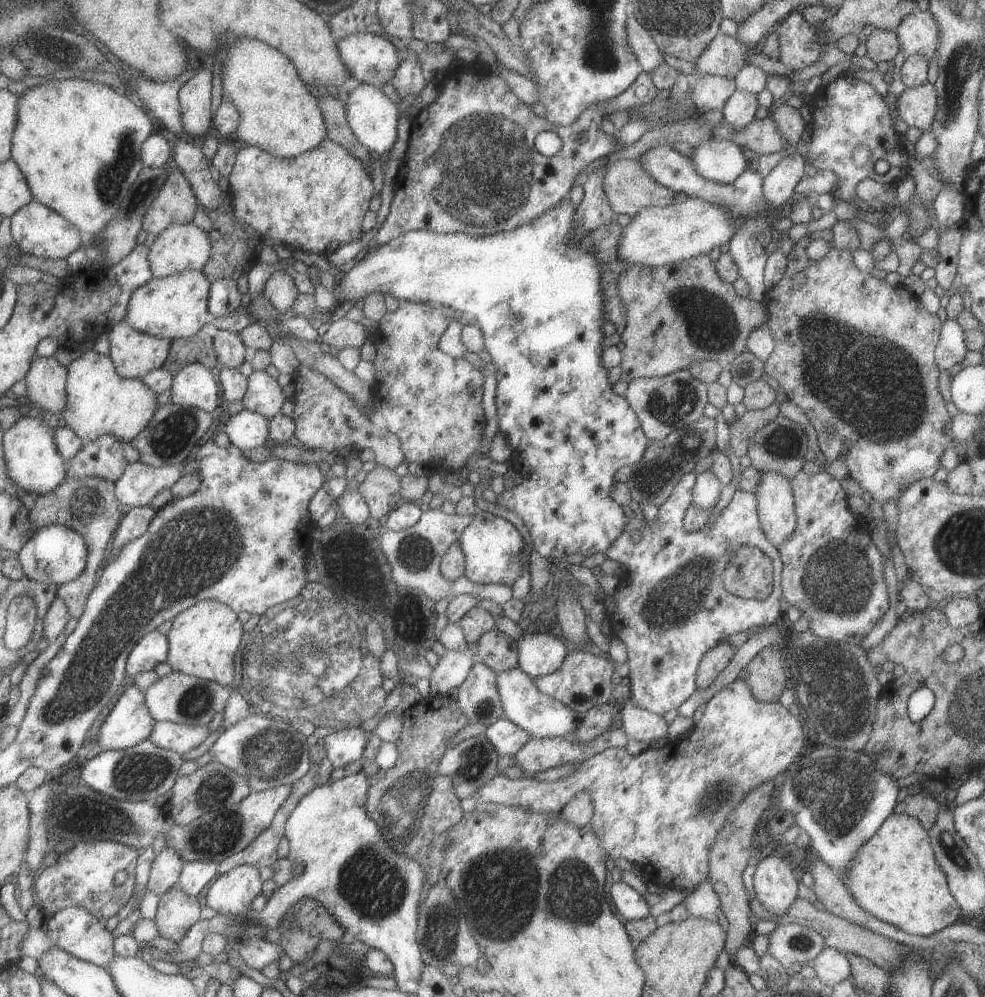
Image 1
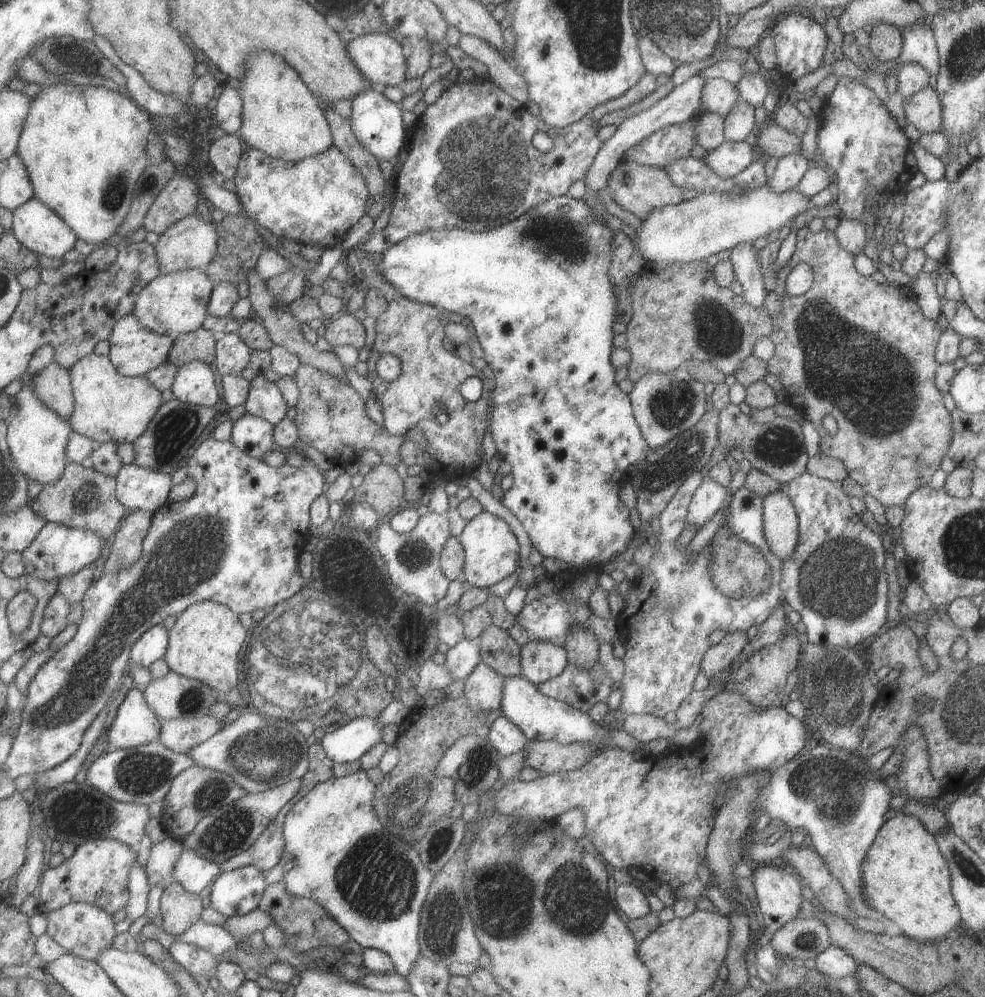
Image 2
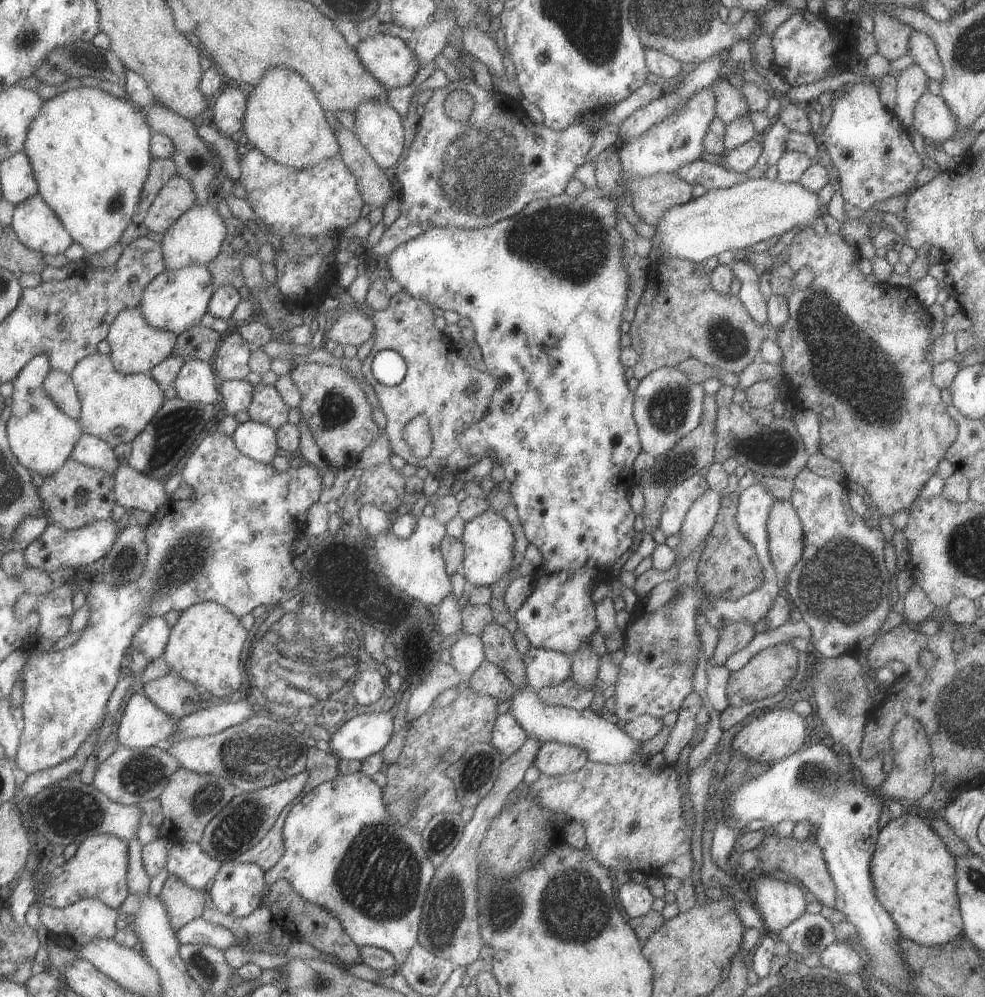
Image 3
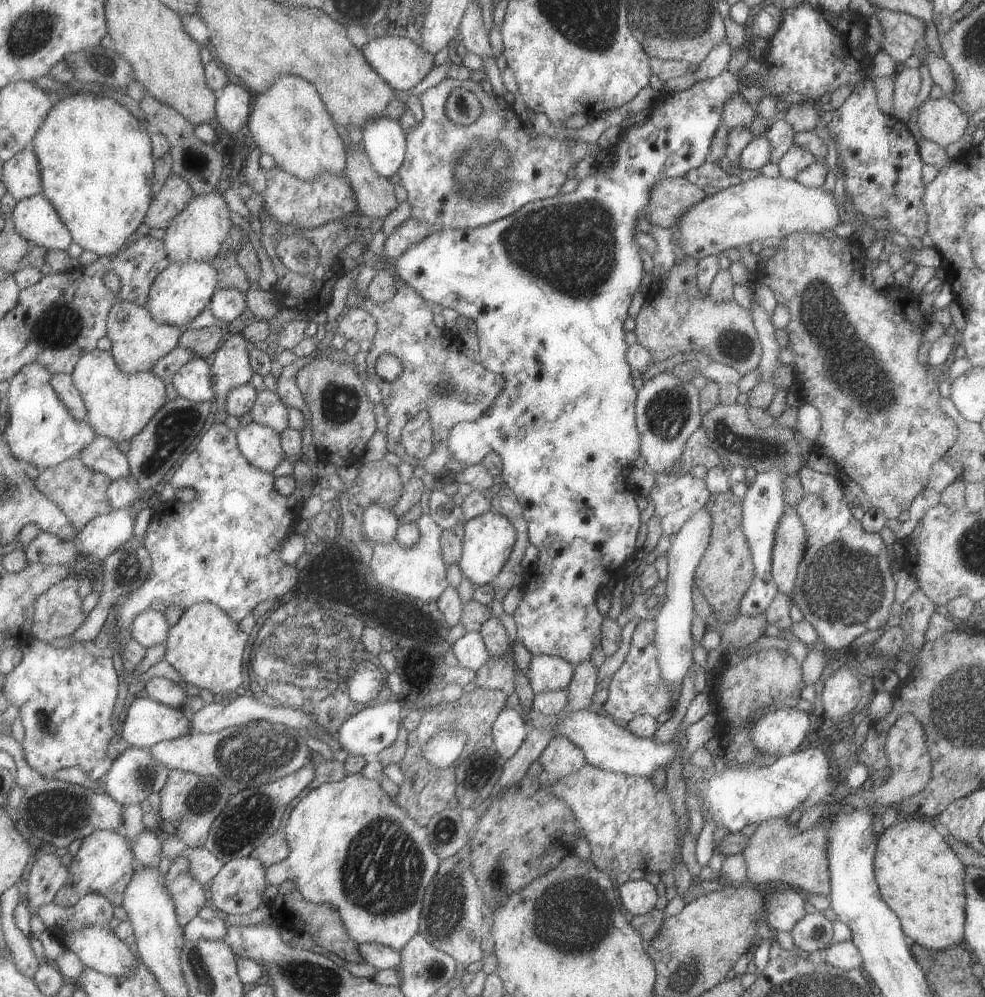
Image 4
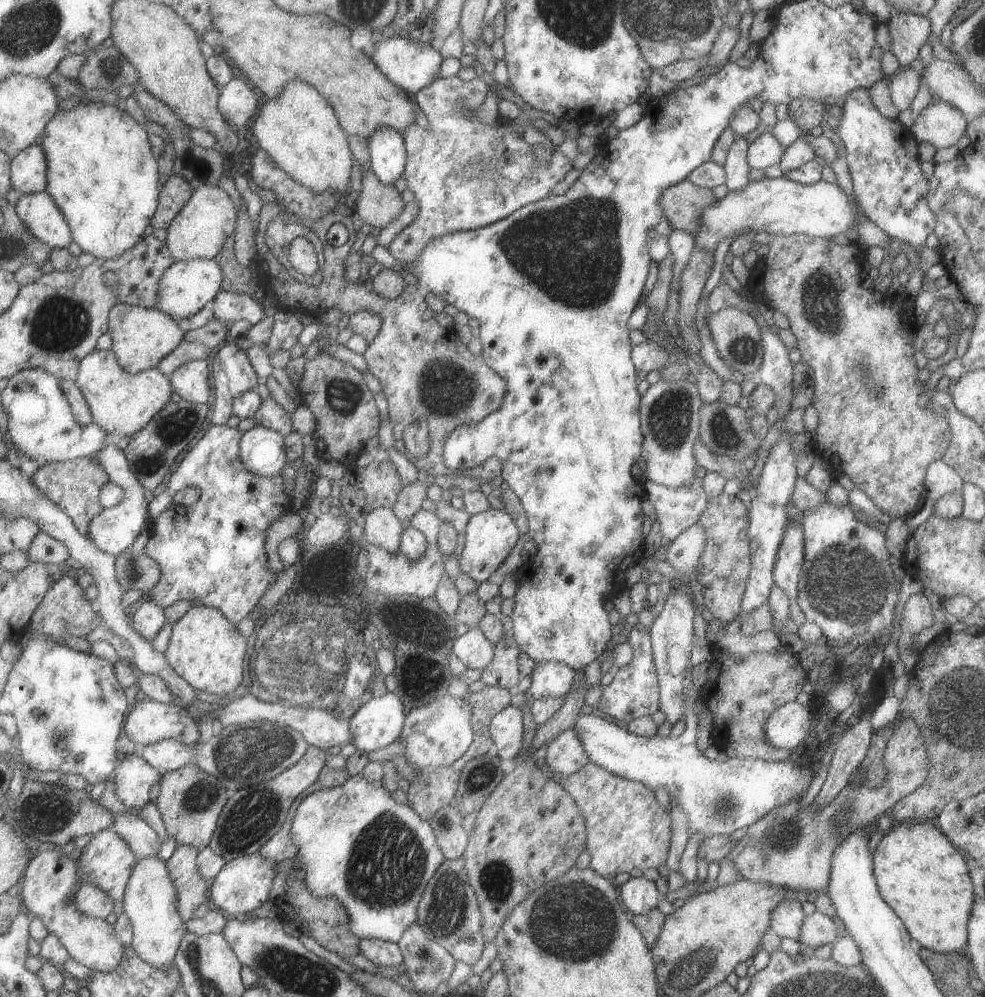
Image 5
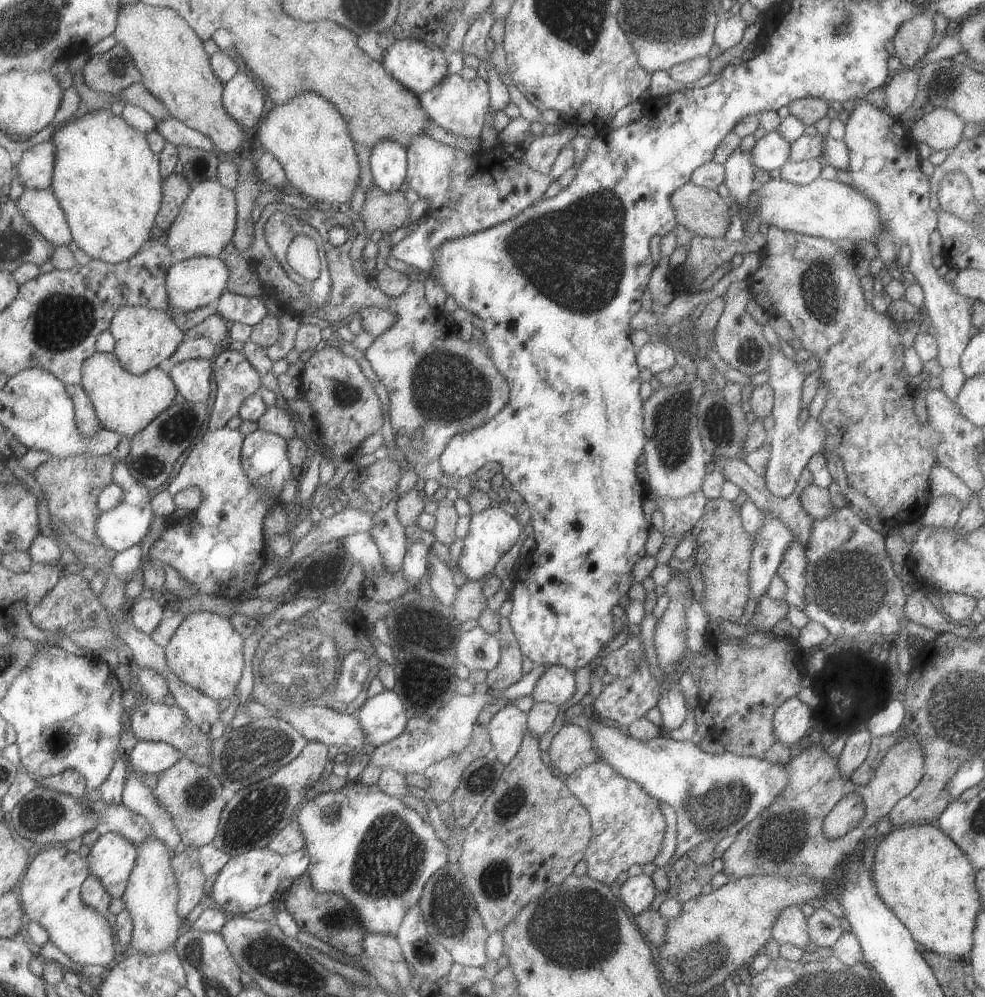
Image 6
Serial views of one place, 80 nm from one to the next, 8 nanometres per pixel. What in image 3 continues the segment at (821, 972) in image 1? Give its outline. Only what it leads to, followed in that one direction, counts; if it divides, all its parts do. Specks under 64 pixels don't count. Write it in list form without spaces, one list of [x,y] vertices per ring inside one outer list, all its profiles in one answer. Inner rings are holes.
[[[833,941],[819,954],[820,965],[840,975],[861,974],[864,964],[847,943]]]

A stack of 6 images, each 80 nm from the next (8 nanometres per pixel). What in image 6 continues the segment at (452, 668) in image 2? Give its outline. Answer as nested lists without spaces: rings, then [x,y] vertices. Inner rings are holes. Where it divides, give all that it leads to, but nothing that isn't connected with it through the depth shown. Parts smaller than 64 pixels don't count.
[[[477,626],[456,638],[456,653],[464,666],[470,670],[493,670],[500,657],[500,644],[496,636]]]

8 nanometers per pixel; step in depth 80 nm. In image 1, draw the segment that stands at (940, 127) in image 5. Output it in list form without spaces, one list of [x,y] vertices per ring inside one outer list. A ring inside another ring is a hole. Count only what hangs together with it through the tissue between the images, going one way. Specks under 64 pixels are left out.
[[[925,82],[916,87],[905,88],[896,98],[895,110],[898,118],[908,127],[927,131],[936,111],[934,86]]]

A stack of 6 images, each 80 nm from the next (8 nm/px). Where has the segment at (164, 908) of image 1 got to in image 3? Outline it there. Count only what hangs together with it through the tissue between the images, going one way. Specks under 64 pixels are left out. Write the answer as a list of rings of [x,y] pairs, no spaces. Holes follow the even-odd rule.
[[[170,875],[159,896],[167,907],[172,927],[178,931],[203,916],[205,894],[185,884],[175,875]]]

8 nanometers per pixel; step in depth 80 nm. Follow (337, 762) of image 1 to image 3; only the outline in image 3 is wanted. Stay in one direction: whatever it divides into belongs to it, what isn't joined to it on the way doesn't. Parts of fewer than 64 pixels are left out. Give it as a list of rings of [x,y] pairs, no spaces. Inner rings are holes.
[[[395,712],[365,713],[348,720],[331,735],[327,746],[338,760],[364,761],[383,750],[395,732]]]

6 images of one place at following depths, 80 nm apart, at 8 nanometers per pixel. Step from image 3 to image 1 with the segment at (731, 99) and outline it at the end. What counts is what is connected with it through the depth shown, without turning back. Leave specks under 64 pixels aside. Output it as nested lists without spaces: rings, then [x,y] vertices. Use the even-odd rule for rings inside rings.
[[[698,75],[688,85],[690,99],[699,111],[721,110],[729,95],[735,90],[735,83],[729,77],[719,75]]]

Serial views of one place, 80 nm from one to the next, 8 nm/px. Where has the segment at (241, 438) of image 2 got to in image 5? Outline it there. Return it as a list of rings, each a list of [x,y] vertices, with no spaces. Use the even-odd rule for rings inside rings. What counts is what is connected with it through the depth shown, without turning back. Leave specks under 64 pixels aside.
[[[255,424],[252,429],[245,431],[240,442],[241,456],[245,466],[251,472],[264,477],[281,475],[280,472],[289,462],[284,438],[283,434],[277,430],[259,424]]]

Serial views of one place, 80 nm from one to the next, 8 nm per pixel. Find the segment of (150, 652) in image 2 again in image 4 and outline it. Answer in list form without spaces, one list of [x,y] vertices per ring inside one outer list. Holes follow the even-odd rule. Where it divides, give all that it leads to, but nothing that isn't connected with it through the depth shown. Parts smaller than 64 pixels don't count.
[[[149,609],[135,619],[130,638],[147,649],[167,642],[171,628],[165,614]]]

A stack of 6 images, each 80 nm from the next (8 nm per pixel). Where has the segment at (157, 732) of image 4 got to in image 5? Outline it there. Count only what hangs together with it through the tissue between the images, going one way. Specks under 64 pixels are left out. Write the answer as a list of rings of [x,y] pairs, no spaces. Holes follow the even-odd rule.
[[[145,698],[133,706],[124,724],[126,734],[136,747],[162,741],[163,739],[175,739],[188,745],[196,743],[204,734],[199,733],[197,719],[191,718],[191,714],[172,703],[162,703],[158,700]]]

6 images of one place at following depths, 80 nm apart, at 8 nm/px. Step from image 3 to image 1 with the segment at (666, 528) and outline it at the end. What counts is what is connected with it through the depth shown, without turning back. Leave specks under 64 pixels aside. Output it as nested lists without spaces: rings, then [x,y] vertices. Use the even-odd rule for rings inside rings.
[[[691,472],[679,478],[668,497],[658,506],[657,515],[653,520],[646,520],[638,511],[624,514],[624,528],[621,529],[620,536],[602,552],[606,559],[615,560],[626,568],[625,575],[618,577],[619,581],[611,596],[613,608],[611,612],[605,611],[604,625],[611,636],[617,637],[625,645],[629,699],[636,707],[661,716],[667,710],[676,709],[693,694],[696,689],[694,680],[698,662],[705,651],[713,650],[714,646],[726,642],[725,636],[730,637],[735,632],[746,632],[754,626],[768,627],[782,618],[785,608],[780,589],[782,562],[774,544],[760,527],[754,494],[737,489],[728,505],[713,518],[712,527],[707,521],[697,530],[685,530],[684,514],[691,504],[695,477]],[[634,529],[641,533],[641,539],[635,545],[630,540],[630,532]],[[740,546],[757,547],[771,559],[773,591],[767,599],[742,599],[725,590],[725,586],[722,585],[722,572],[727,566],[728,557]]]

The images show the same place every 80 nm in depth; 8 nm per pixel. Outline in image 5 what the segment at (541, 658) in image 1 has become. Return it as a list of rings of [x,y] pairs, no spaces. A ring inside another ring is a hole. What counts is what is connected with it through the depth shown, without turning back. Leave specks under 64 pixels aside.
[[[557,661],[536,662],[530,672],[528,691],[534,699],[546,696],[564,698],[573,686],[575,671]]]

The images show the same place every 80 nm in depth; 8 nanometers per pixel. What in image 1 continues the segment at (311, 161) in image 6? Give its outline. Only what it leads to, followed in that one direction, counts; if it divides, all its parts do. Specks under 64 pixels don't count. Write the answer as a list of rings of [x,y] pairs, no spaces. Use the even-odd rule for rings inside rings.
[[[239,38],[223,62],[222,100],[232,102],[241,113],[236,135],[249,145],[257,145],[272,155],[293,158],[319,146],[328,137],[328,126],[319,98],[309,93],[296,64],[273,46]]]

